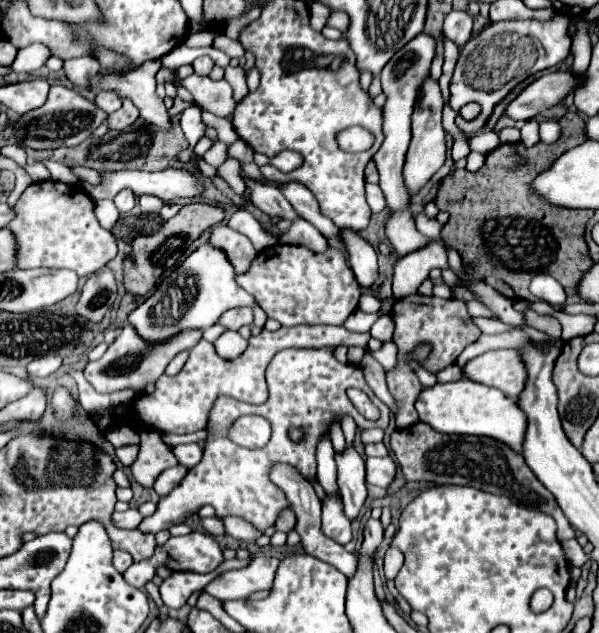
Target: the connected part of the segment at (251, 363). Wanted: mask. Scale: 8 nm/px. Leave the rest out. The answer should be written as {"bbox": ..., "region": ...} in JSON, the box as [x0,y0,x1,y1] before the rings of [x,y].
{"bbox":[130,324,370,434],"region":[[[302,324],[294,328],[280,328],[276,332],[262,330],[258,336],[250,338],[244,354],[232,362],[222,360],[214,344],[200,340],[192,350],[184,368],[174,374],[162,374],[156,380],[156,388],[152,394],[140,394],[130,406],[130,418],[140,418],[140,428],[150,428],[156,432],[172,432],[172,434],[190,434],[196,430],[204,430],[210,418],[210,410],[218,396],[230,396],[248,404],[262,404],[268,398],[268,388],[264,380],[264,372],[270,360],[284,348],[320,348],[320,346],[366,346],[370,334],[354,334],[342,326],[326,326],[326,324]]]}

